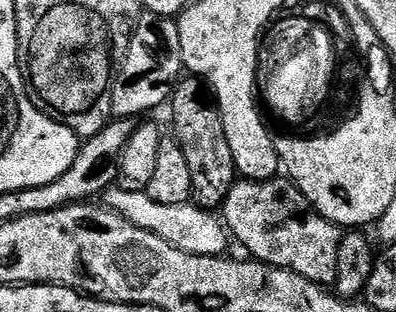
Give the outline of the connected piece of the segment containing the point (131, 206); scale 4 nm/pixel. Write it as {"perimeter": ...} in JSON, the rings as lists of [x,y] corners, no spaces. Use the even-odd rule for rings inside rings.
{"perimeter":[[[117,185],[106,191],[104,200],[107,208],[126,217],[134,226],[140,227],[141,230],[152,231],[154,235],[160,236],[165,242],[172,243],[185,253],[211,257],[223,256],[227,252],[228,241],[230,243],[229,234],[221,220],[209,210],[201,209],[192,203],[165,206],[156,203],[146,192],[128,192]]]}

